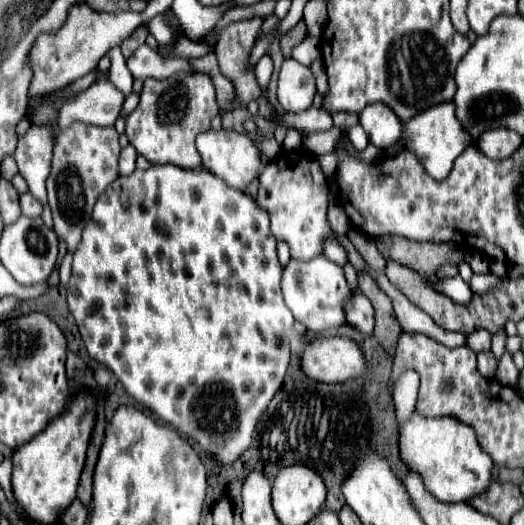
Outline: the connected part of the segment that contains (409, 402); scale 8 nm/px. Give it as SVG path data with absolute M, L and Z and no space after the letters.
M408 369L408 373L404 373L404 377L400 377L400 381L396 381L392 395L394 395L396 415L398 415L400 425L406 423L410 419L410 415L414 413L418 383L420 383L420 377L416 377L416 373L412 373L412 369Z

